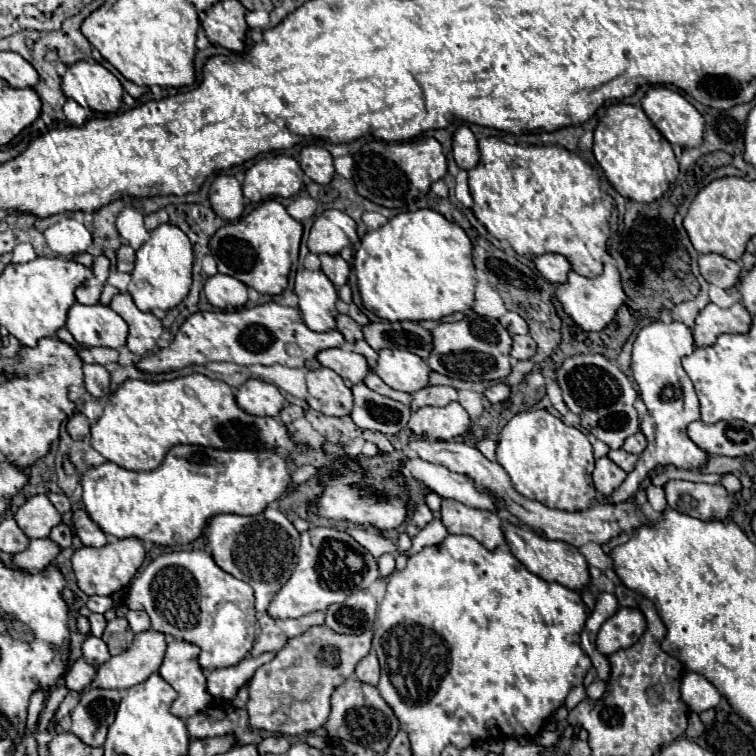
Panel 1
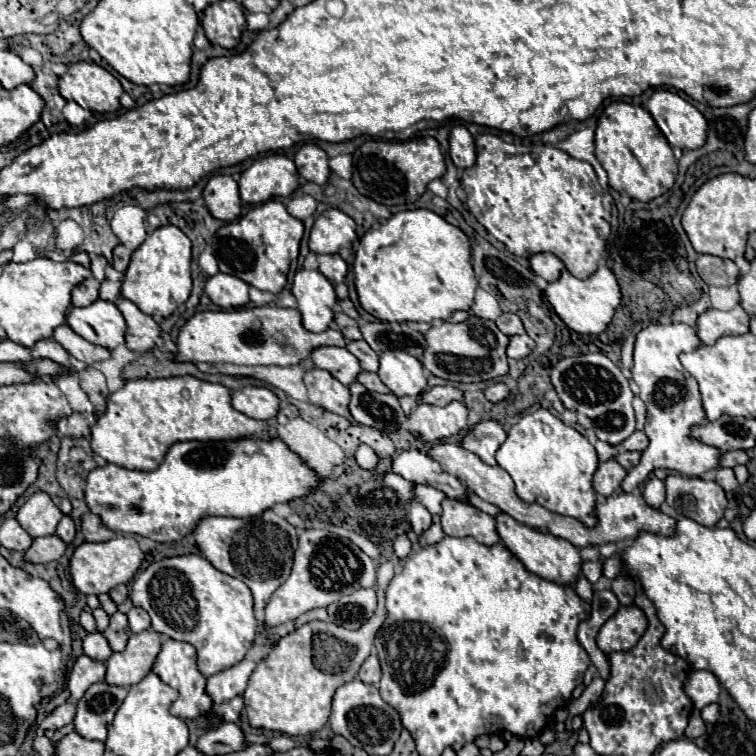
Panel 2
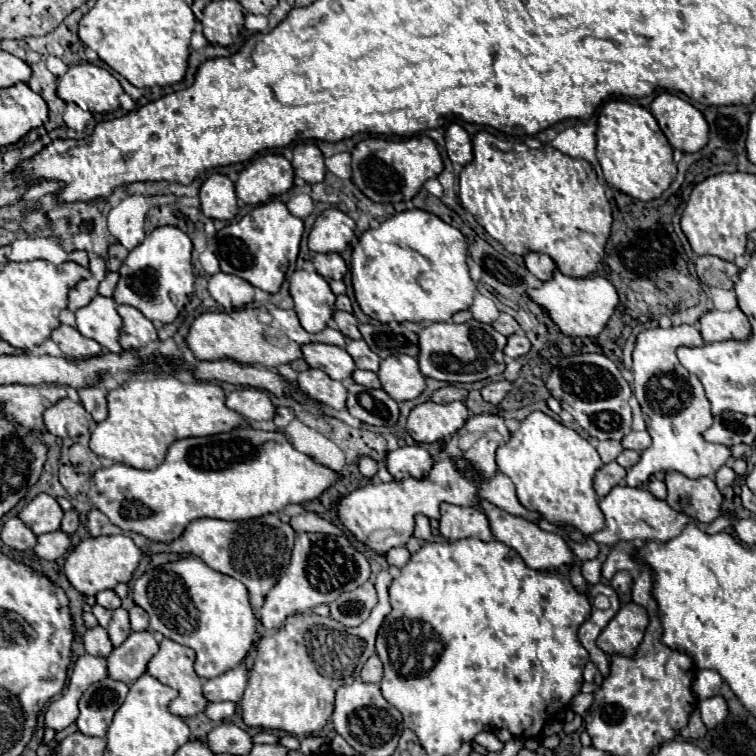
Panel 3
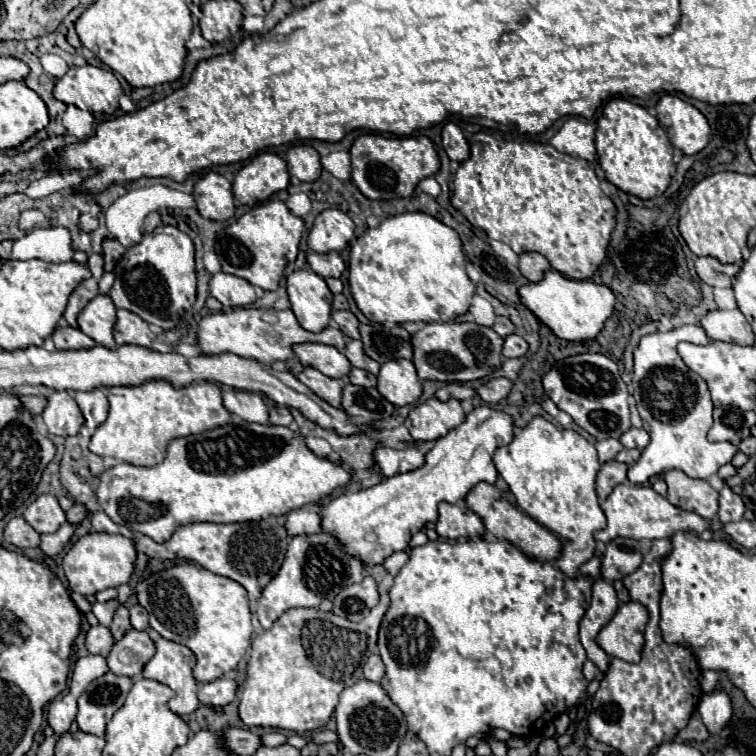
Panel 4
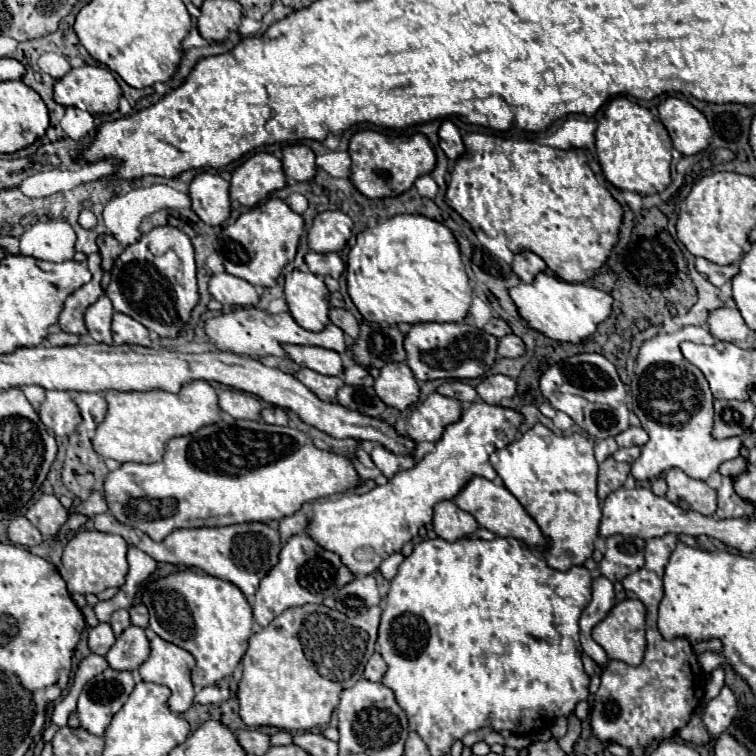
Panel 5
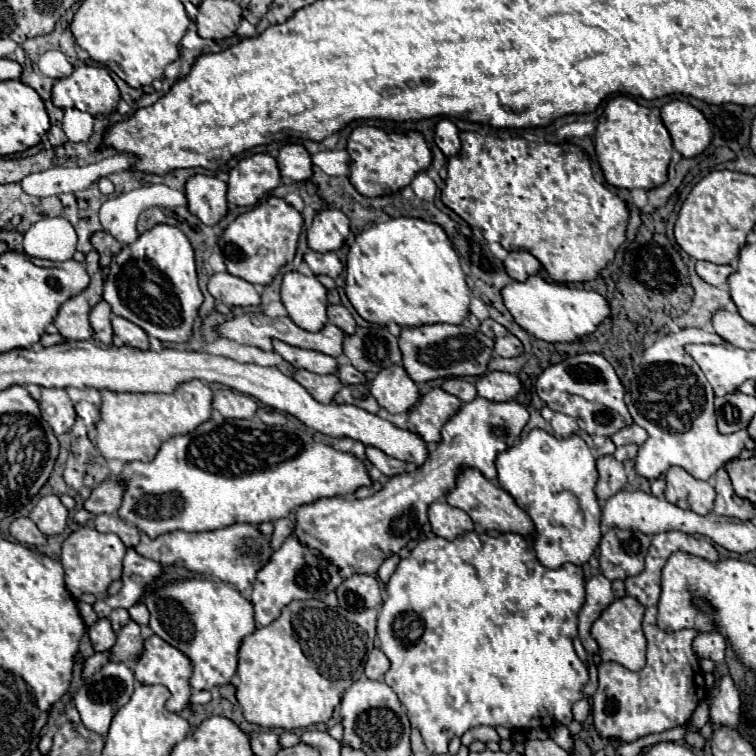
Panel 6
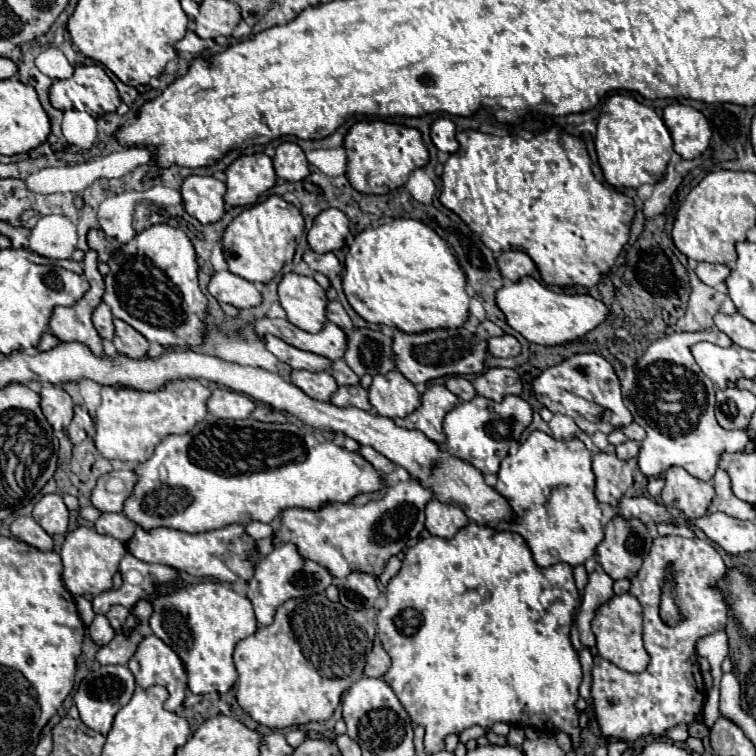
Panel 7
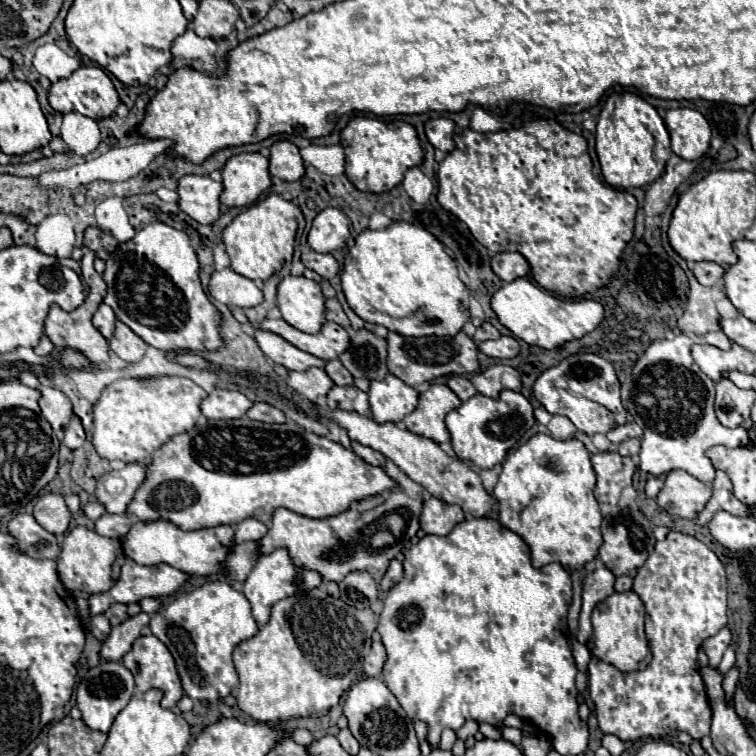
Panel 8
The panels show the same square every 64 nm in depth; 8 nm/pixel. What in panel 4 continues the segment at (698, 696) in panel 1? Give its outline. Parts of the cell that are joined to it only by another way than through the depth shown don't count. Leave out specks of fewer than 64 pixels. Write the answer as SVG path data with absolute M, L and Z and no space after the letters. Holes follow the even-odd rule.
M706 670L706 672L702 674L700 684L702 684L702 690L704 690L704 692L712 692L714 686L718 684L718 672L714 672L714 670Z

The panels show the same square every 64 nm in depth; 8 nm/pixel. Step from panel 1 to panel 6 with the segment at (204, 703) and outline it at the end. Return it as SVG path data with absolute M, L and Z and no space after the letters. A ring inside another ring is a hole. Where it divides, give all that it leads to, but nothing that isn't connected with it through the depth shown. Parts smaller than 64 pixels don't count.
M150 636L148 640L144 640L144 652L140 652L140 656L134 660L132 672L142 684L146 684L146 686L148 684L162 684L172 692L172 698L166 702L166 708L170 712L180 712L182 708L188 706L188 700L190 700L188 680L190 680L190 674L192 674L192 664L180 650L176 650L174 646L170 646L162 638Z

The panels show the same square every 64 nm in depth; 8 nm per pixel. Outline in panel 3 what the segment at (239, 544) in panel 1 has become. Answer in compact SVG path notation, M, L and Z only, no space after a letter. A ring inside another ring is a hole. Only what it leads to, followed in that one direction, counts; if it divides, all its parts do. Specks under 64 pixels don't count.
M276 514L256 518L256 520L246 520L246 522L226 522L226 520L212 520L212 518L202 518L190 522L184 532L170 544L158 544L150 542L140 546L144 554L192 554L200 558L206 566L220 574L228 574L236 580L240 580L248 592L250 592L250 602L256 610L260 610L264 596L268 590L276 584L276 580L284 574L288 560L290 560L290 550L294 546L294 530L290 524L282 522Z

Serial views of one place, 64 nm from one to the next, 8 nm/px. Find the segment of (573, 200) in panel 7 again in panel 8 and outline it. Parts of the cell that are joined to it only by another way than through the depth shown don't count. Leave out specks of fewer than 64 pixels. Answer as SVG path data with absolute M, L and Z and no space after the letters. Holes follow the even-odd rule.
M524 112L518 128L488 134L458 130L454 144L456 148L446 154L438 168L436 198L444 210L466 222L480 244L492 254L520 252L530 264L534 282L560 298L582 298L610 284L620 268L620 254L634 236L638 203L630 192L612 188L592 176L588 146L582 136L554 120Z

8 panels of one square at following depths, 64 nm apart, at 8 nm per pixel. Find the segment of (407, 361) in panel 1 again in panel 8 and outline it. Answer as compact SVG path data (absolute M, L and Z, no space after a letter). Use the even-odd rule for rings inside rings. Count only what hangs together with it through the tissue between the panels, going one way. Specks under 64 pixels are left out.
M392 374L382 382L370 382L368 398L372 420L378 424L396 424L418 406L418 392Z

